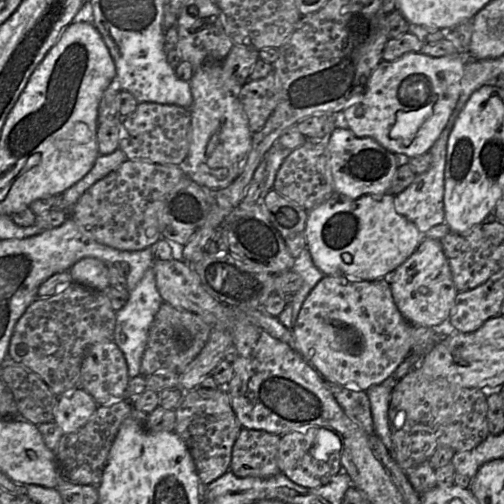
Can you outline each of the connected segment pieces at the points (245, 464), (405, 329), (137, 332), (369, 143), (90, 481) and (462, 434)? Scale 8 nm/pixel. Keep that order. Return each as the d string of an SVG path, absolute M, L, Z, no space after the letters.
M242 428L233 444L229 470L237 477L269 478L280 473L277 464L278 447L281 436L263 430Z
M324 276L304 300L291 329L295 351L328 384L352 386L365 391L390 377L411 352L412 324L397 308L388 278L373 281L353 280L343 276Z
M153 268L148 269L137 286L130 290L126 305L116 312L113 341L123 353L128 367L129 378L141 375L141 361L147 347L149 331L163 300L156 286Z
M335 128L325 140L325 145L335 195L359 198L389 193L390 184L399 167L394 153L371 138L357 137L348 128Z
M127 399L109 406L98 405L95 413L85 426L74 433L63 434L54 451L61 477L74 484L98 487L112 444L121 424L132 415L133 405Z
M420 369L408 372L393 388L388 410L393 460L406 473L407 470L428 461L438 447L446 446L458 452L469 451L478 446L490 434L486 397L486 391L460 387L443 377L424 375Z

